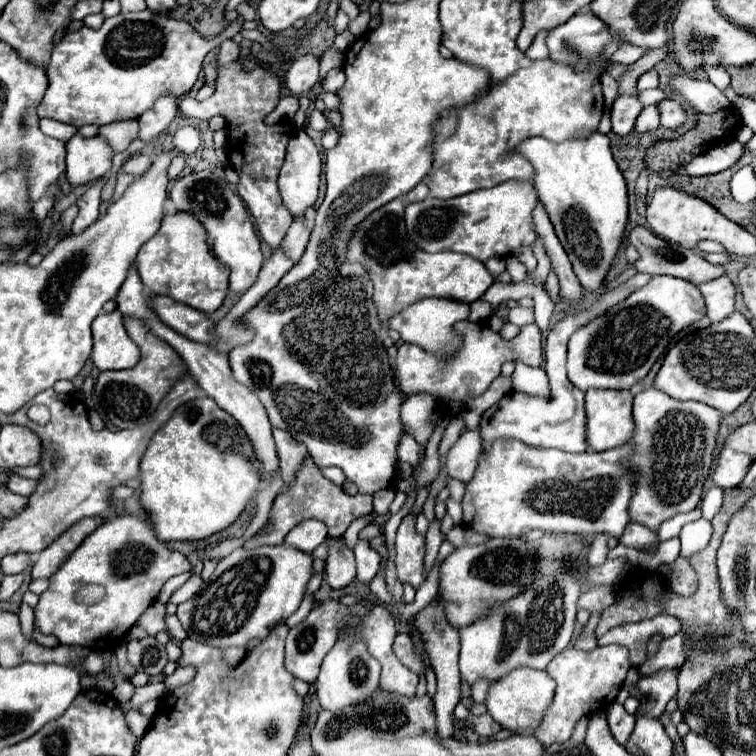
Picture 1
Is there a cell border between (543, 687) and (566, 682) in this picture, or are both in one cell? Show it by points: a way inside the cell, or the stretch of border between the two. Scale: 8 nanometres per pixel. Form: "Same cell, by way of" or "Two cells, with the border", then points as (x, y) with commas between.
Two cells, with the border (534, 735), (534, 731), (536, 731), (537, 726), (543, 719), (545, 710), (552, 702), (556, 688), (555, 679), (549, 676), (546, 671)

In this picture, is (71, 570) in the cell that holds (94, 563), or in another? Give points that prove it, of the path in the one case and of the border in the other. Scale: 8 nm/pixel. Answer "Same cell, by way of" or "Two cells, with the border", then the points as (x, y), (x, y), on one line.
Same cell, by way of (83, 570)

